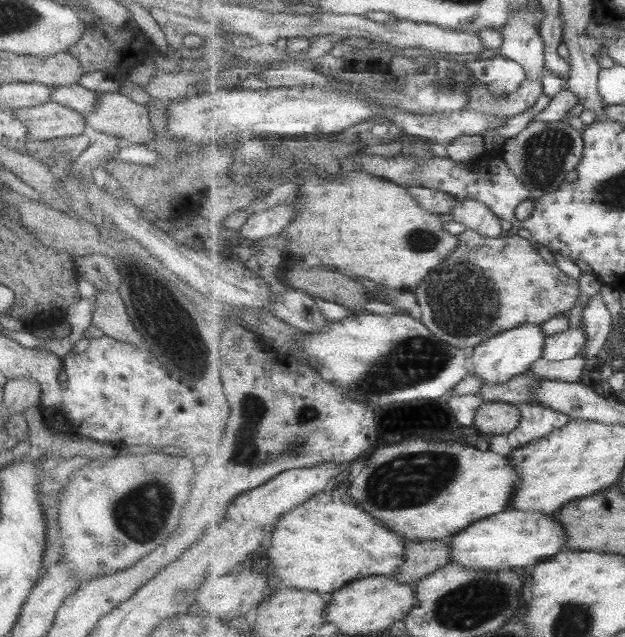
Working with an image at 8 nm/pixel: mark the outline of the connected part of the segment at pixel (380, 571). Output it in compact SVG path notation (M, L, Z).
M337 484L337 490L329 488L301 504L293 510L293 514L281 516L271 548L267 550L273 574L287 586L287 588L301 588L301 590L315 590L321 596L331 596L333 591L339 590L349 583L367 578L368 576L395 576L403 562L405 554L404 536L387 530L377 520L363 512L357 502L349 496L348 485Z

